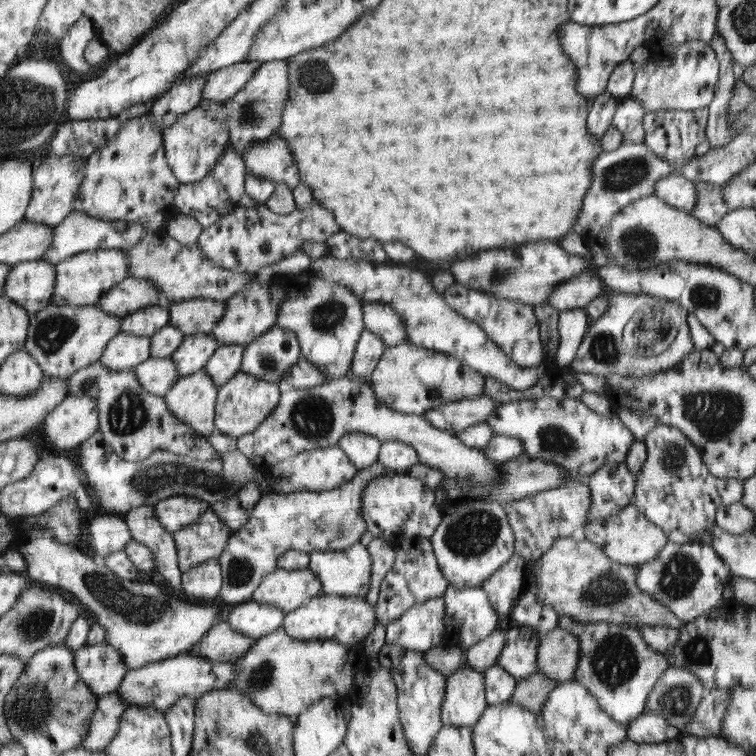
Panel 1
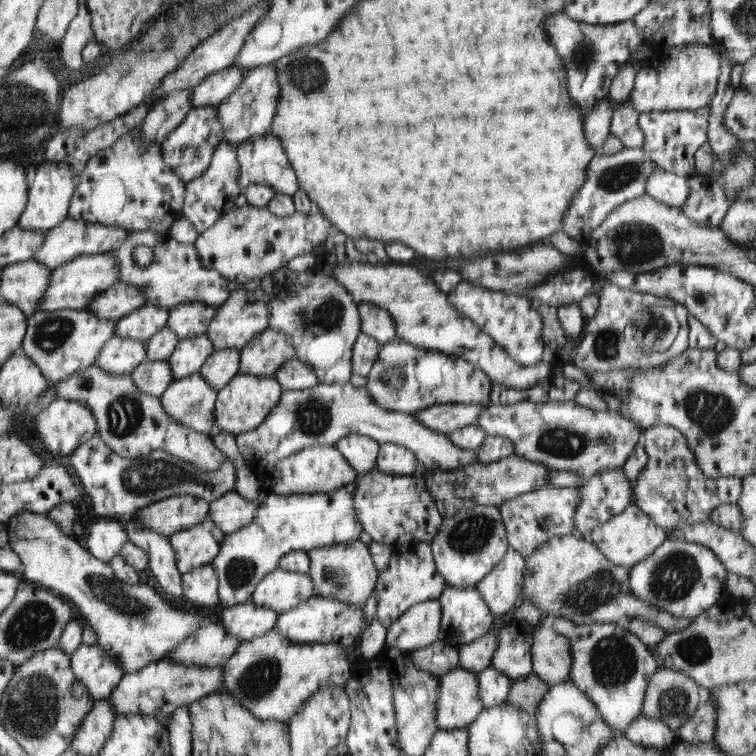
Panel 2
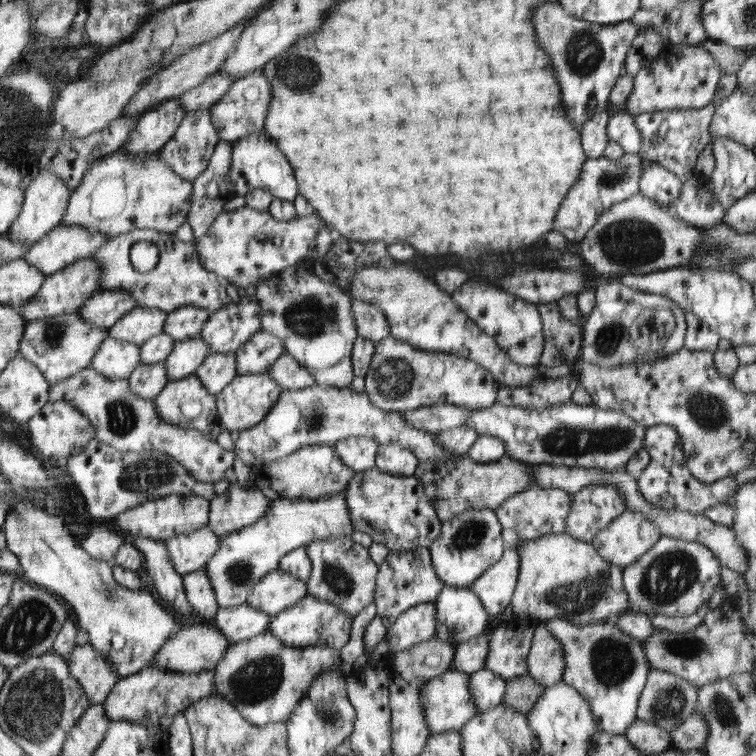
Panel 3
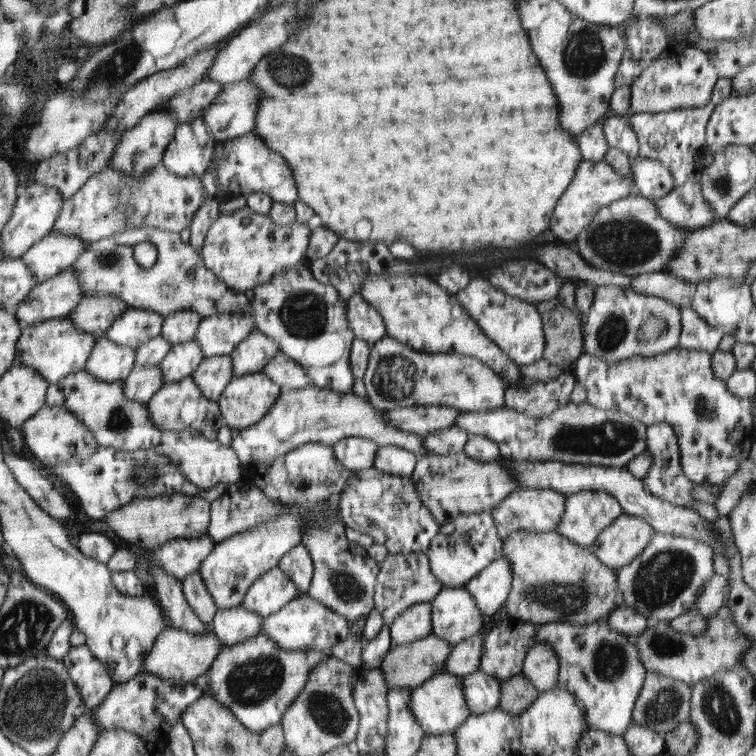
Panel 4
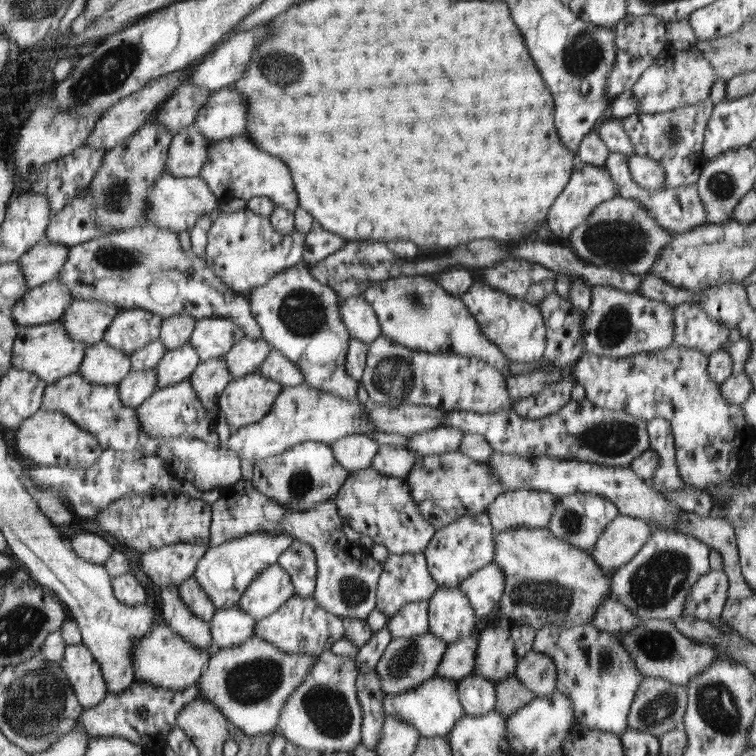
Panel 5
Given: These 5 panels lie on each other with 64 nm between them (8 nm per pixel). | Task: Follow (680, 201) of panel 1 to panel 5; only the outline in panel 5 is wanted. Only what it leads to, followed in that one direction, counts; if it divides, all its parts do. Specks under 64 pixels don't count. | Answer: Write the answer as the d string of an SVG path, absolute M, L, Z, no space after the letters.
M633 154L626 158L631 178L646 191L664 190L666 172L660 163L649 157Z

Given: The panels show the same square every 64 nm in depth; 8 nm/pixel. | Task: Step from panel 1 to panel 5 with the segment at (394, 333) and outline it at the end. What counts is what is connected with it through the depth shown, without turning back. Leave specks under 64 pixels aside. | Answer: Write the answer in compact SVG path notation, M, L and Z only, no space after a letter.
M362 295L339 299L338 312L342 315L352 338L370 343L382 335L381 322Z

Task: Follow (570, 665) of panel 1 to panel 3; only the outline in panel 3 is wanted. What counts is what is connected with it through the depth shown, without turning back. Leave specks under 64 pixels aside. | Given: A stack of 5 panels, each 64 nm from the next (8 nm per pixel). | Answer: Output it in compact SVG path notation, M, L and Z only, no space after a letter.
M540 622L533 634L532 650L526 666L526 675L546 689L562 681L566 668L565 654L562 652L562 643L547 629L546 622Z

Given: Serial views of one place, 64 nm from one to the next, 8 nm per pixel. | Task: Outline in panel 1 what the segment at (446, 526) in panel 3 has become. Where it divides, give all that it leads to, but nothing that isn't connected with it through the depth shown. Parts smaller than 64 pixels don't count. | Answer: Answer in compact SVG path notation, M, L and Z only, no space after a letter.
M467 501L442 517L432 536L437 562L449 584L457 589L480 587L513 557L515 534L509 516L496 501Z

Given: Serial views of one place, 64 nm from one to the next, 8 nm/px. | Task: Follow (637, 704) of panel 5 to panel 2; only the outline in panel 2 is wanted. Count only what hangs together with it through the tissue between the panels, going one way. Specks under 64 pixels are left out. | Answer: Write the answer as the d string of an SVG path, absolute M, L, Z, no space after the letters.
M658 669L648 683L641 716L658 718L676 731L694 715L703 699L702 691L686 674Z

